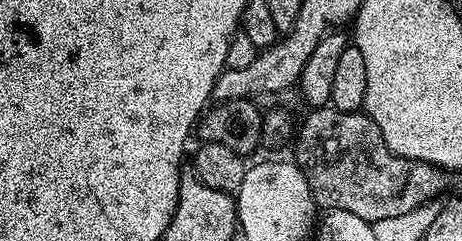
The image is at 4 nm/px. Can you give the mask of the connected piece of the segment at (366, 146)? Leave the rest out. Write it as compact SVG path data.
M331 106L309 111L308 118L299 125L294 145L298 165L308 182L317 207L322 210L342 210L371 224L384 218L400 216L443 193L441 175L444 170L426 162L414 162L392 153L386 146L383 133L369 114L363 111L338 110Z

